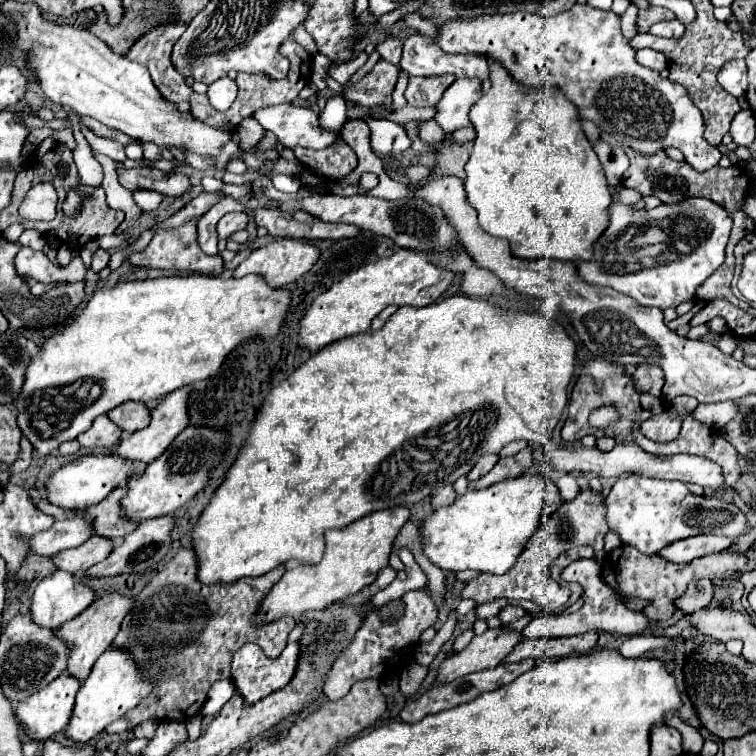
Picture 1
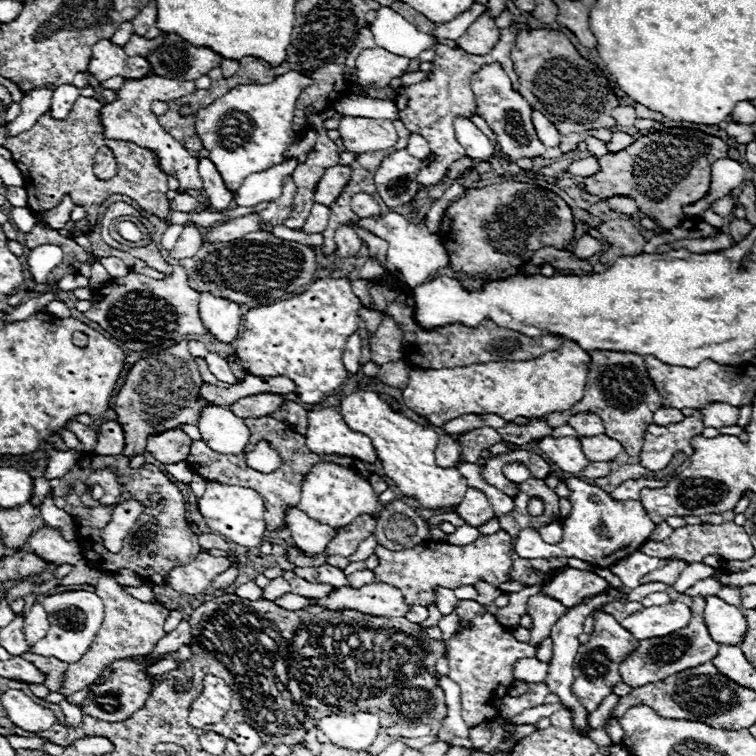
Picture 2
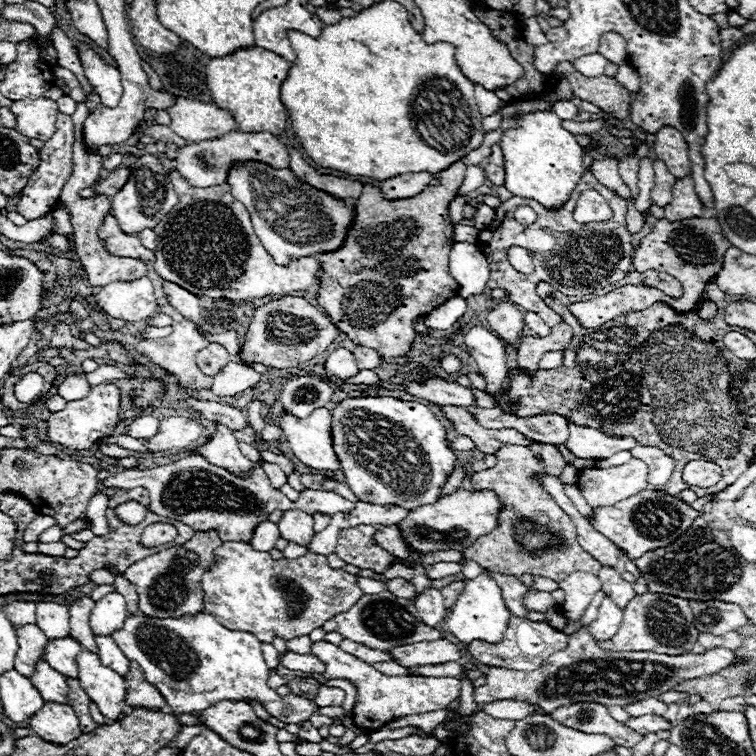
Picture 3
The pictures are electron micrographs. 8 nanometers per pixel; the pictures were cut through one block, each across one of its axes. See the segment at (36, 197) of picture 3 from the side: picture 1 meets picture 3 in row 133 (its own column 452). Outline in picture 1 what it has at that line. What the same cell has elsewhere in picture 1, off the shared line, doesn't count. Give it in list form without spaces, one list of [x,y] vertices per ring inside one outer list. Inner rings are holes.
[[[414,34],[404,42],[400,64],[410,76],[454,74],[456,78],[478,78],[482,82],[490,78],[486,58],[476,54],[448,54],[422,34]]]

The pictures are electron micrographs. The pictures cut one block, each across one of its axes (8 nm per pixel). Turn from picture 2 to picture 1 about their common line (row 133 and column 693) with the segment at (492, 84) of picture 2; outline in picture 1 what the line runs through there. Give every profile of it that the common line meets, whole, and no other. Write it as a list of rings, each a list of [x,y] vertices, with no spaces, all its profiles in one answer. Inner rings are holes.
[[[628,476],[618,480],[604,498],[606,522],[610,530],[620,534],[624,544],[636,546],[644,554],[656,554],[674,540],[698,534],[716,534],[740,538],[748,528],[746,514],[738,508],[722,504],[722,508],[706,508],[706,496],[692,496],[680,480],[652,480],[644,476]]]

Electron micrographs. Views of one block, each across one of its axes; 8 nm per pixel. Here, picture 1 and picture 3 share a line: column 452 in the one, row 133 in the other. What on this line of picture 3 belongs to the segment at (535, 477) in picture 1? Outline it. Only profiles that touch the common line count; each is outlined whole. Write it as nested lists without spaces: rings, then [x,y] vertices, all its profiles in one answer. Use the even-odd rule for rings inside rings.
[[[536,110],[530,114],[516,116],[518,128],[504,130],[500,138],[500,148],[504,154],[506,182],[504,186],[514,196],[534,198],[546,208],[556,208],[566,198],[570,198],[574,186],[582,178],[584,170],[584,152],[582,146],[574,140],[574,134],[562,128],[562,118],[552,110]]]

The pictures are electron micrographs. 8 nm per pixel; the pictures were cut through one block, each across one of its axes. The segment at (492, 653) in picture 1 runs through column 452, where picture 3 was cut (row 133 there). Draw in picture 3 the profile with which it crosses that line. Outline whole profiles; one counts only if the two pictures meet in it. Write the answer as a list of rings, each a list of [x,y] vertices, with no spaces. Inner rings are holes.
[[[662,126],[654,136],[656,136],[654,140],[656,158],[662,160],[676,178],[688,176],[690,174],[688,144],[684,142],[682,134],[678,134],[678,130],[670,126]]]

